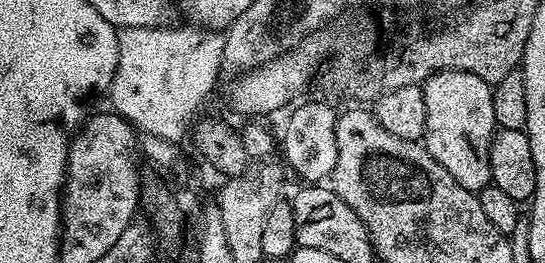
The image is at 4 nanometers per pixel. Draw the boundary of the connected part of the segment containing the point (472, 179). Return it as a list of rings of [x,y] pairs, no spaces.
[[[441,70],[421,83],[424,92],[424,136],[426,150],[448,171],[448,176],[475,192],[491,185],[490,145],[496,133],[494,125],[494,91],[491,83],[472,72]]]

